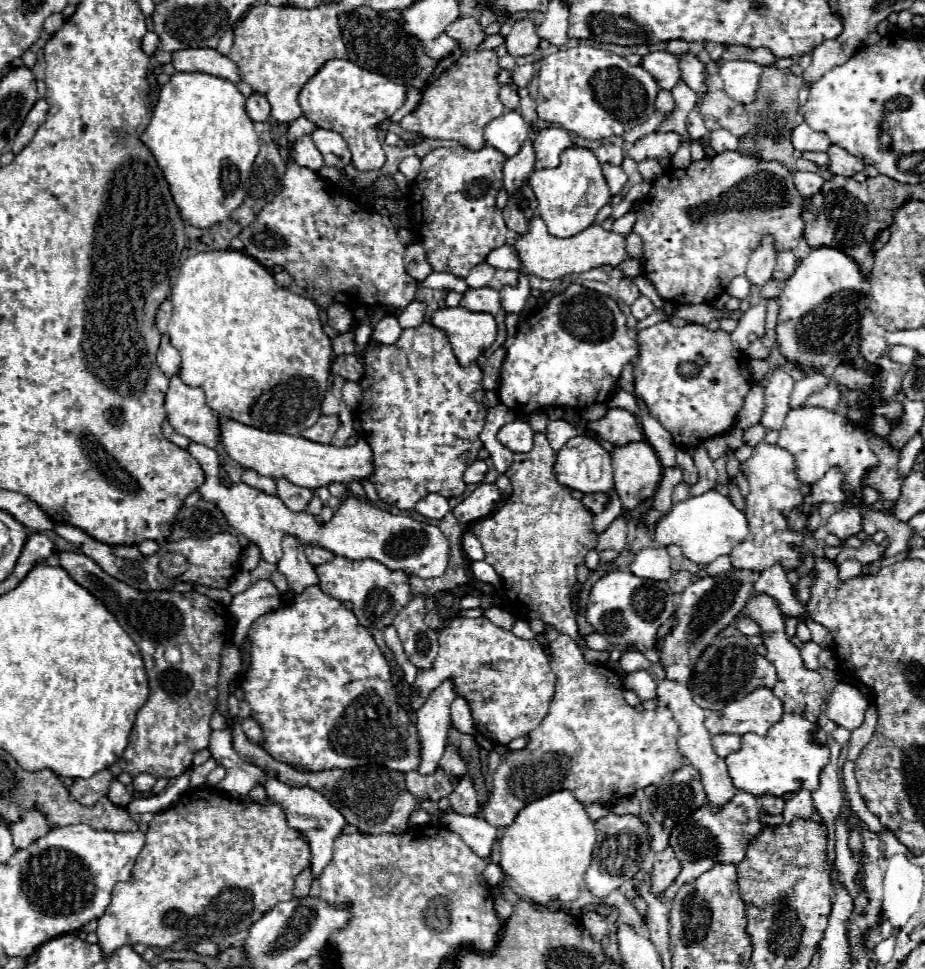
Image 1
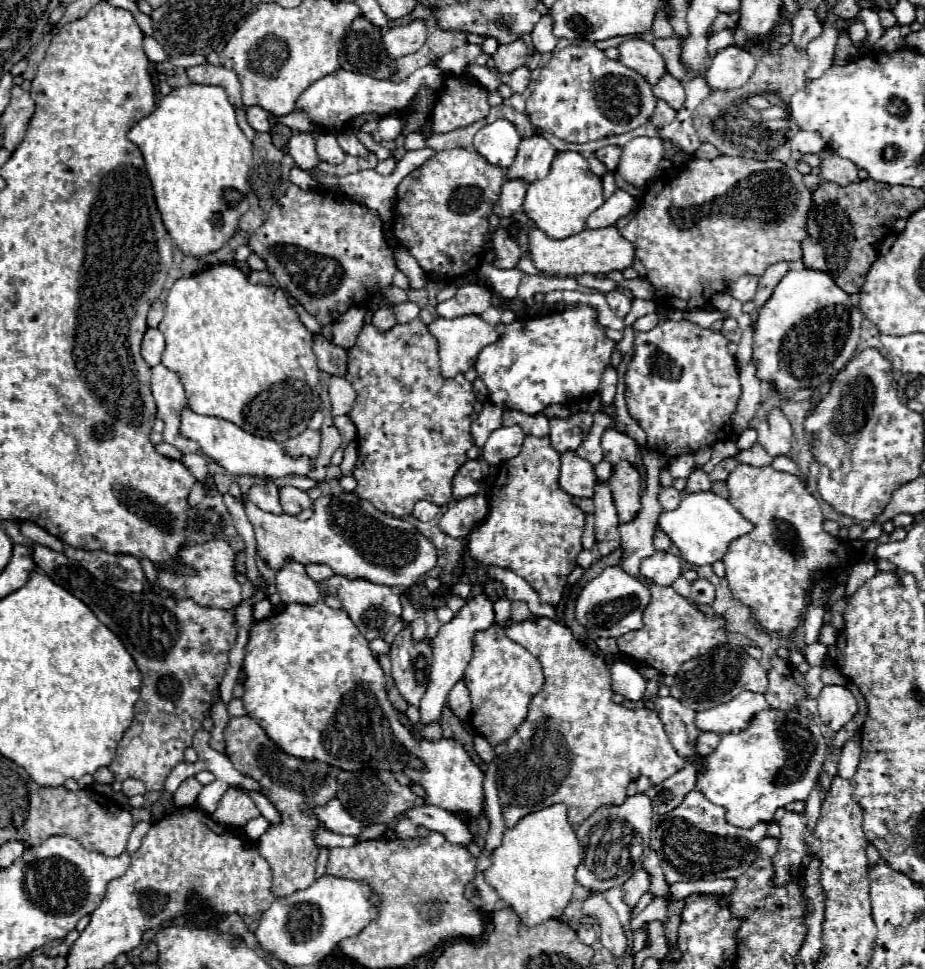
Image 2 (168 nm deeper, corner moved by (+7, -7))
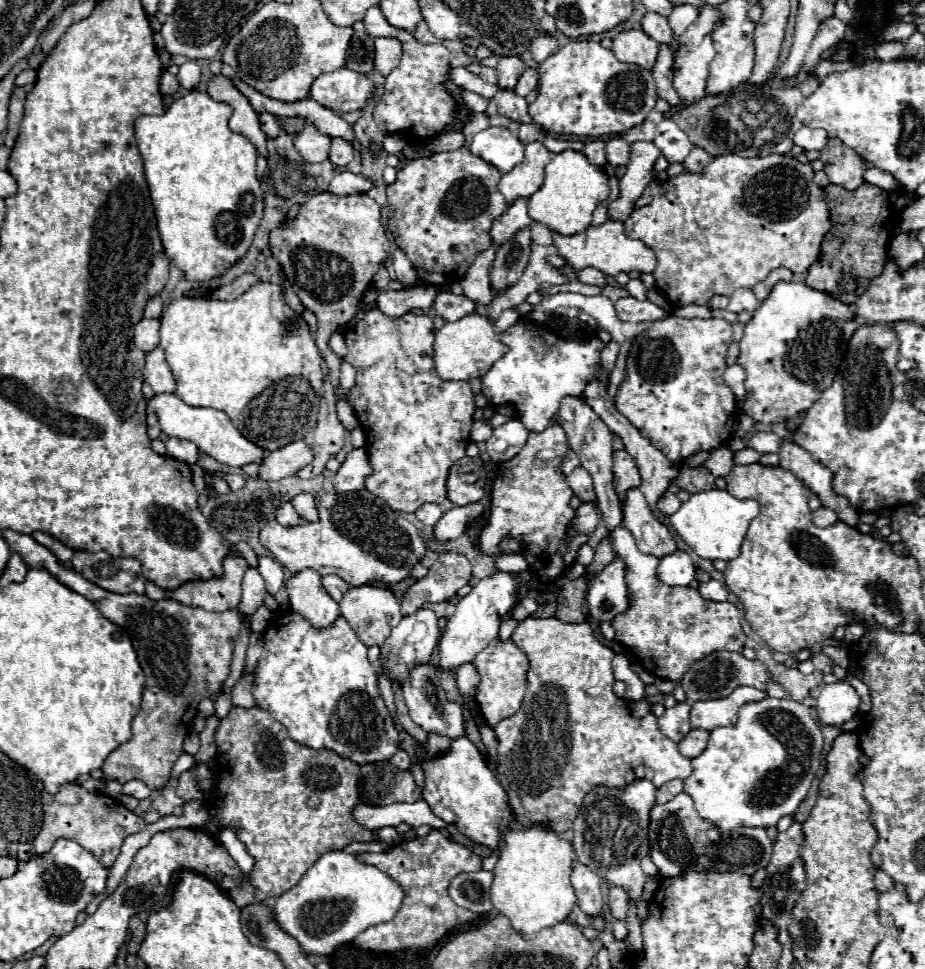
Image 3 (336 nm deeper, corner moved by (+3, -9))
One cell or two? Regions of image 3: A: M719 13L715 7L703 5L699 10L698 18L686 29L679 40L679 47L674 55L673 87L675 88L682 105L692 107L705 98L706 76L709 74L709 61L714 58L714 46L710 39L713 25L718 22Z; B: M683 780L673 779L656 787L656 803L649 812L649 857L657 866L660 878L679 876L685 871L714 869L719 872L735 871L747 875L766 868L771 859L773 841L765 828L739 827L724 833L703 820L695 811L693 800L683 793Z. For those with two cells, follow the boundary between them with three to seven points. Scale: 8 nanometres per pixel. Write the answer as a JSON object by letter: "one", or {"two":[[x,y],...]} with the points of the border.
{"A":"one","B":{"two":[[682,792],[680,791],[667,801],[656,803]]}}

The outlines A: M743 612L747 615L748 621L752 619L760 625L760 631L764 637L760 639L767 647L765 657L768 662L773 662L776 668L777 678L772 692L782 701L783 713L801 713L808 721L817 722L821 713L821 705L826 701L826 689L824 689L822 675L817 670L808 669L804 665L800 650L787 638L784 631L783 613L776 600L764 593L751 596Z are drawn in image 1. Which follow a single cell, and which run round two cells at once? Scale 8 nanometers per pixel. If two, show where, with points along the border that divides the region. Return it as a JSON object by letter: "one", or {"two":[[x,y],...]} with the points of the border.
{"A":"one"}

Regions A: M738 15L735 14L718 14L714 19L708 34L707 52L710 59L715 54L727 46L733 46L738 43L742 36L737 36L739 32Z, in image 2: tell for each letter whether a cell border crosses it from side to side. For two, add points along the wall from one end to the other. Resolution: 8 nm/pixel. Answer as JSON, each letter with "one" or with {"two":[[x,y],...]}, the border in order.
{"A":{"two":[[736,31],[725,28],[708,37]]}}

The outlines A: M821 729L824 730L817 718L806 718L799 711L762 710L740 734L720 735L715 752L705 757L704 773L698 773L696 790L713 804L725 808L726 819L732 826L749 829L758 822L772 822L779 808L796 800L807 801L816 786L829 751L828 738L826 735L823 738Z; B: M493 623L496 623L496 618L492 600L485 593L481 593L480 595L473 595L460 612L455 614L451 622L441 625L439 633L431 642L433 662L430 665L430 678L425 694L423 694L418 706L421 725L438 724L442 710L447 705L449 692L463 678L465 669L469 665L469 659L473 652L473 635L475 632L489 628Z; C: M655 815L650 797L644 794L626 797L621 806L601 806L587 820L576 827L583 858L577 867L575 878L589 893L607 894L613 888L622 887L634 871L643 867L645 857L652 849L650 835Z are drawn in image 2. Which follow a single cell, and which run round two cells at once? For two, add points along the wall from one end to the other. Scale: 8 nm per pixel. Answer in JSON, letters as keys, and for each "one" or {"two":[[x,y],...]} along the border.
{"A":"one","B":"one","C":"one"}

